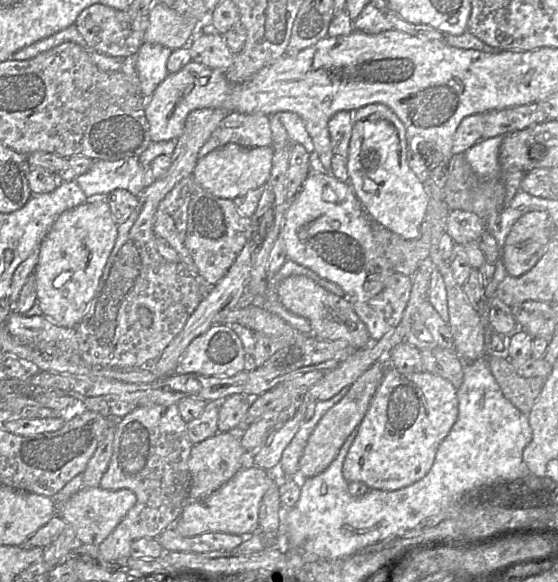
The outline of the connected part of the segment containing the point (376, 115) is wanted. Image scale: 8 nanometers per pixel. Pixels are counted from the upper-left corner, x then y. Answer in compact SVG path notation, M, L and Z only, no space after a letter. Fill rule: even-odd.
M369 104L353 112L346 160L348 183L371 220L406 240L416 240L426 218L428 191L407 161L406 128L385 104Z

